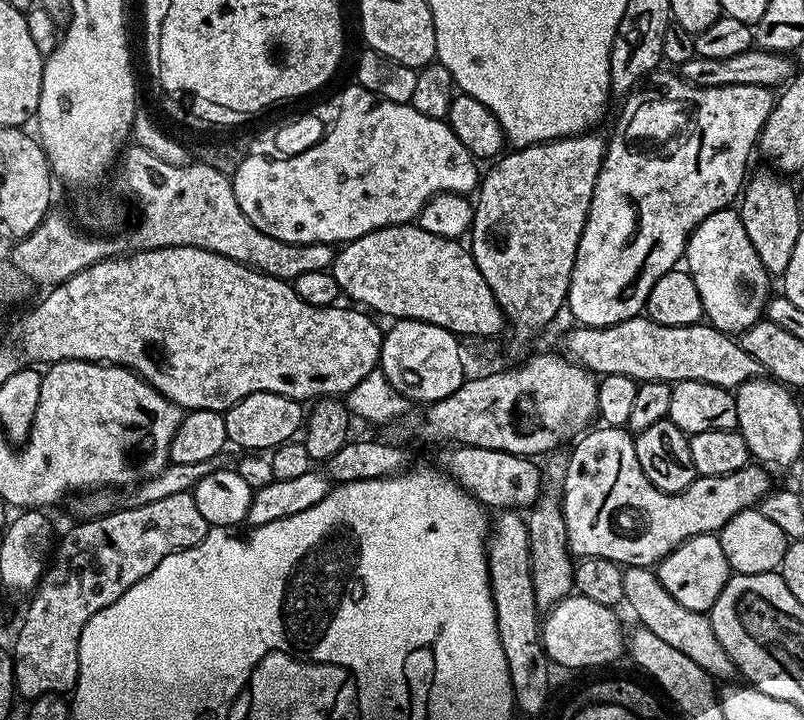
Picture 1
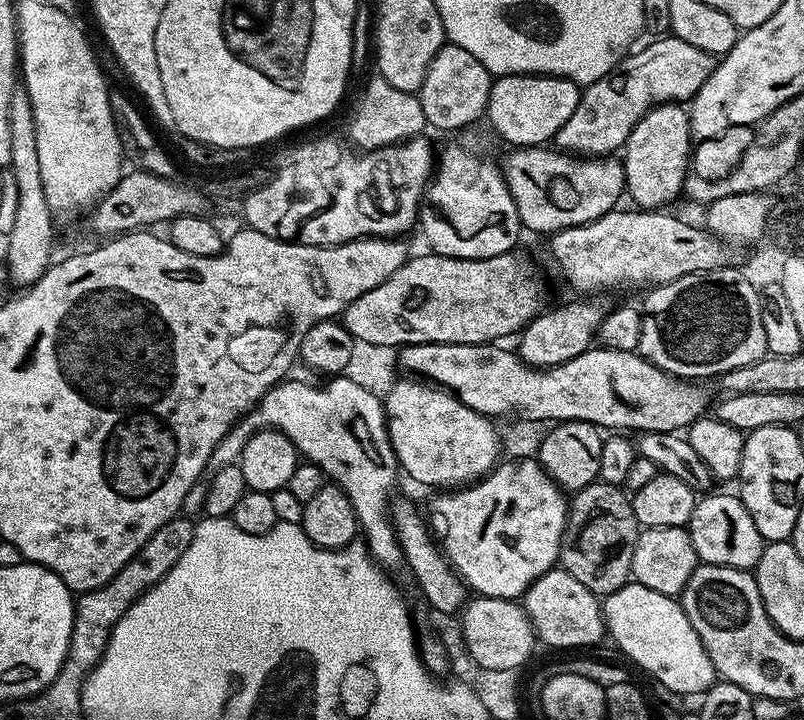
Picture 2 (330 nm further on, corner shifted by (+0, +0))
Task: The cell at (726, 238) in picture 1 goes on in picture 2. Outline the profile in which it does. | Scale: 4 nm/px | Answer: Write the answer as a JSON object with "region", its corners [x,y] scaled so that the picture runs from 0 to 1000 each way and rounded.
{"region":[[[845,143],[817,144],[802,157],[801,163],[786,176],[781,194],[774,207],[776,231],[776,254],[780,271],[786,271],[787,285],[801,292],[821,292],[845,269],[852,260],[853,246],[858,239],[858,200],[856,206],[856,178],[858,183],[858,161],[850,156]]]}

